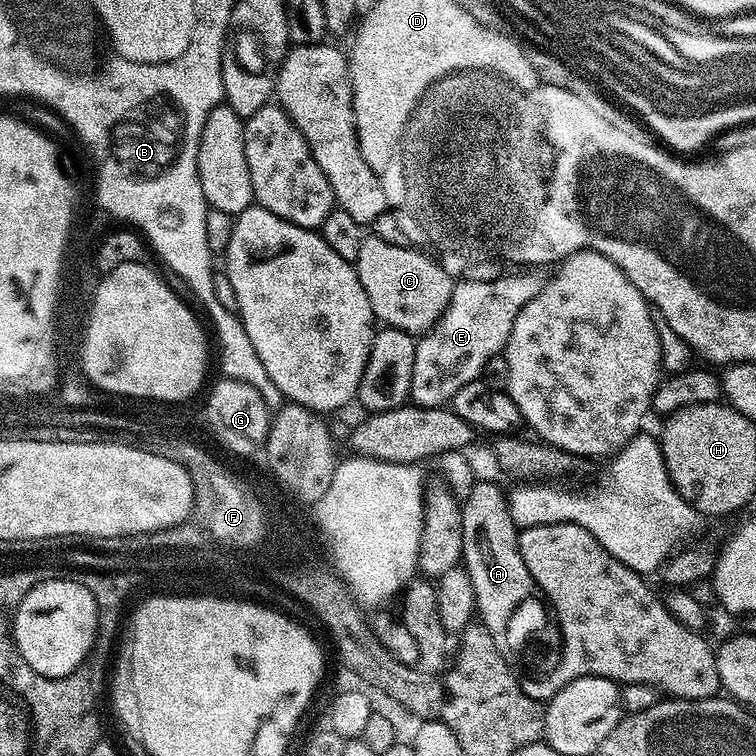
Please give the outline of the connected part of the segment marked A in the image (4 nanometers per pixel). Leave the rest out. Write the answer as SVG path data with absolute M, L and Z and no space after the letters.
M477 481L471 491L464 498L461 505L463 529L463 550L462 564L466 568L471 585L474 586L476 613L479 623L490 632L494 639L494 646L497 646L498 652L503 656L509 657L511 650L506 639L506 630L508 622L512 617L512 612L516 606L533 593L534 585L532 575L526 568L520 552L519 528L513 522L512 515L509 512L508 499L504 490L500 490L492 482Z

